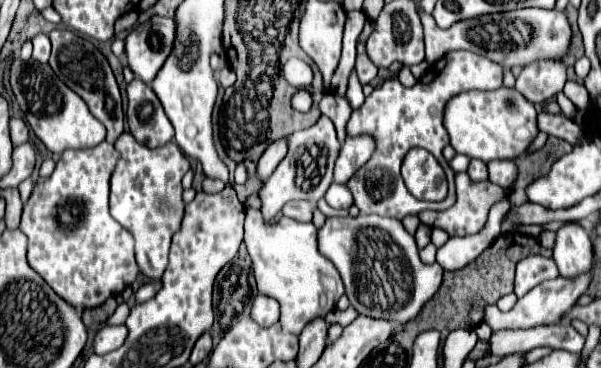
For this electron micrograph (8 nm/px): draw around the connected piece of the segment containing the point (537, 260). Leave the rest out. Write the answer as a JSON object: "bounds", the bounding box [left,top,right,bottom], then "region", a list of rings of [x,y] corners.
{"bounds":[514,255,558,297],"region":[[[528,255],[526,259],[522,259],[516,265],[516,281],[514,281],[514,293],[518,297],[526,295],[532,287],[536,287],[538,283],[546,281],[546,279],[556,279],[558,267],[554,263],[554,259],[542,257],[542,255]]]}

